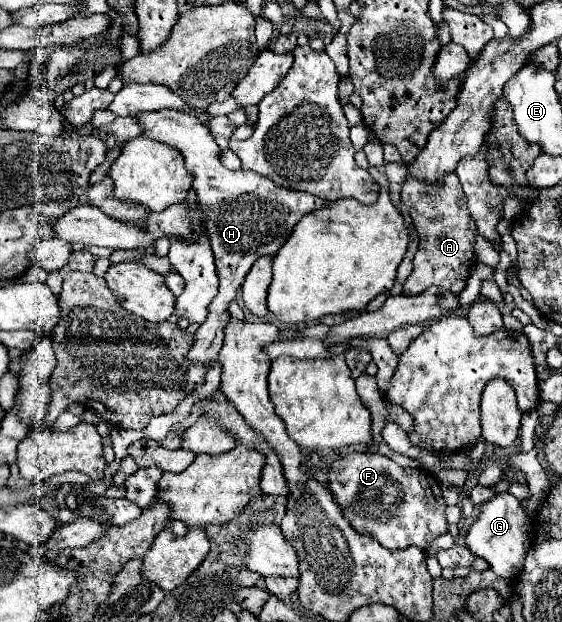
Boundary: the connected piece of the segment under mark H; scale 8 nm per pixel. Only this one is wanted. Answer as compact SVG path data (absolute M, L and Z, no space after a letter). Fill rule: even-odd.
M161 109L161 111L135 115L135 119L143 123L145 137L177 147L183 153L185 167L195 175L193 189L197 191L201 203L207 205L205 217L207 217L209 241L215 255L215 267L219 275L219 293L209 305L207 321L195 333L193 345L187 353L187 361L211 367L217 361L217 353L223 343L223 327L227 325L229 319L227 307L235 299L235 293L245 281L245 275L249 273L251 265L263 255L277 253L303 215L317 211L321 207L329 207L331 201L293 189L287 191L285 187L273 185L271 179L255 171L225 169L219 159L221 149L211 137L209 127L199 123L195 115L187 115L183 111L173 111L173 109Z

